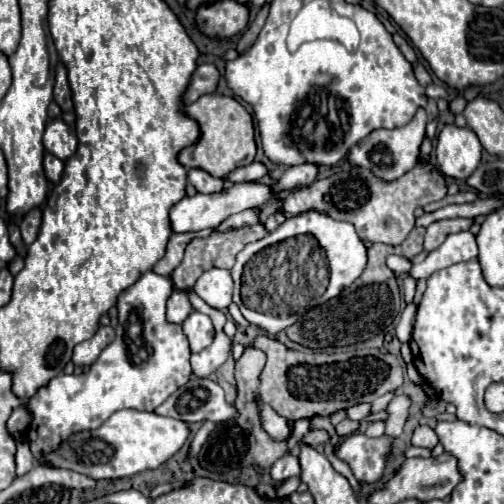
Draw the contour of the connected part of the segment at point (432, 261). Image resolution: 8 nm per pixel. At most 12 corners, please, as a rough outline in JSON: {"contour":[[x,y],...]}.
{"contour":[[470,231],[448,235],[409,274],[428,279],[434,271],[478,255]]}

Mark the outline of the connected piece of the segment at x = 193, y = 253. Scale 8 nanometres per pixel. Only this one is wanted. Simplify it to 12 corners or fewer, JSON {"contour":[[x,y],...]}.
{"contour":[[262,225],[192,239],[174,269],[176,289],[190,289],[212,269],[232,269]]}

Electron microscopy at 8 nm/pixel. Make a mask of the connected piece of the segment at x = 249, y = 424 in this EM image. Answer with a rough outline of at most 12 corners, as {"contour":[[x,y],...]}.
{"contour":[[266,355],[236,361],[238,417],[218,423],[198,461],[214,473],[270,469],[286,453],[264,431],[256,387]]}

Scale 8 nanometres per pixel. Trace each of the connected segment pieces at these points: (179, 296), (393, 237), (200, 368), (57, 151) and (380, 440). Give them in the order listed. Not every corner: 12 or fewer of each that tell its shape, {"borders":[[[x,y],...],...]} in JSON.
{"borders":[[[174,291],[168,299],[168,321],[182,323],[190,311],[188,293]],[[428,159],[392,183],[354,165],[284,197],[352,223],[362,241],[400,245],[416,207],[446,197]],[[224,331],[208,349],[192,355],[192,371],[210,377],[230,357]],[[60,119],[46,125],[44,147],[66,161],[76,153],[75,131]],[[352,433],[336,457],[358,481],[384,475],[394,439]]]}

